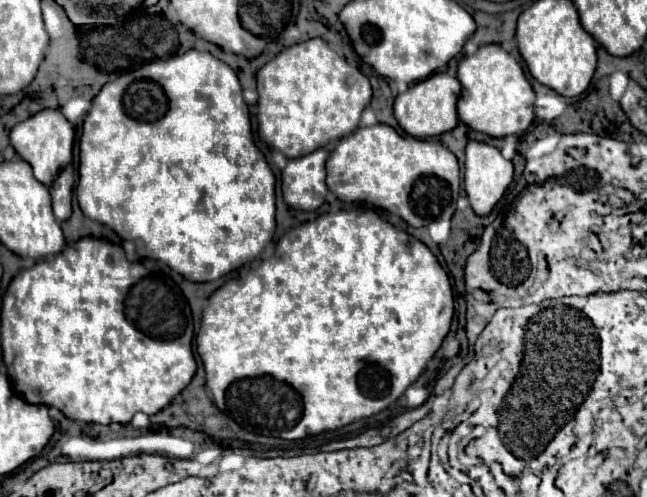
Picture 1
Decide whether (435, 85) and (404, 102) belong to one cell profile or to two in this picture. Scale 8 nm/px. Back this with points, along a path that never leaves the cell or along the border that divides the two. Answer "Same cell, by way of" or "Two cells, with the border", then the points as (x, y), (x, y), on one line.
Same cell, by way of (421, 98)

